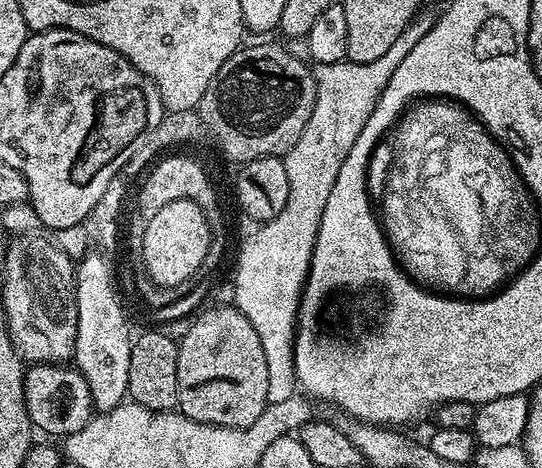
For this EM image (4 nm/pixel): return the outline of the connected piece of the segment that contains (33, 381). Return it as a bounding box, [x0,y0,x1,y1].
[24,363,94,439]

